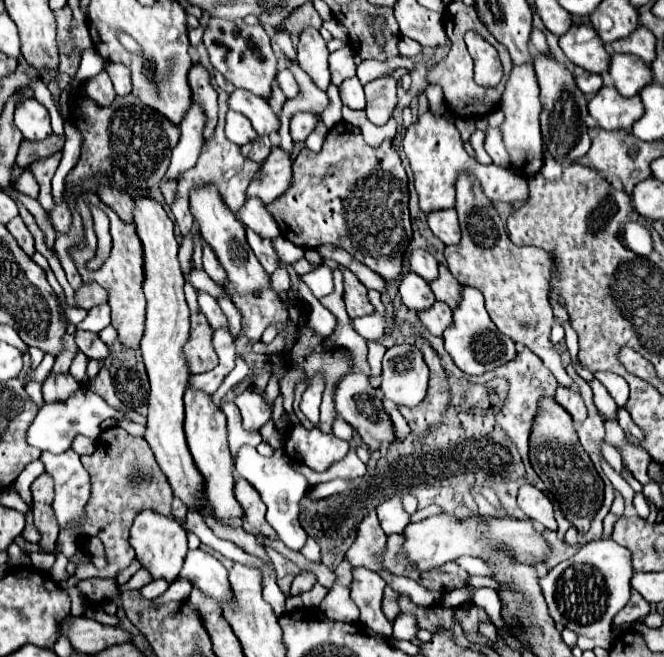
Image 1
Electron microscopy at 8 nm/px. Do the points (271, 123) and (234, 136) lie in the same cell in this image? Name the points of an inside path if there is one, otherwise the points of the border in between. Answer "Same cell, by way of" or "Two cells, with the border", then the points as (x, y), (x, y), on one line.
Two cells, with the border (228, 110), (234, 110), (235, 112), (241, 113), (243, 114), (243, 116), (246, 116), (251, 121), (252, 129), (258, 135)

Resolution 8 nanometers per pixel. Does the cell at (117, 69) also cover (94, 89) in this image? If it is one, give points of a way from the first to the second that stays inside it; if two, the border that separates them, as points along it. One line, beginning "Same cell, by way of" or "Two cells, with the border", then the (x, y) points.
Two cells, with the border (104, 71), (109, 75), (110, 81), (113, 83), (116, 92), (116, 97)

